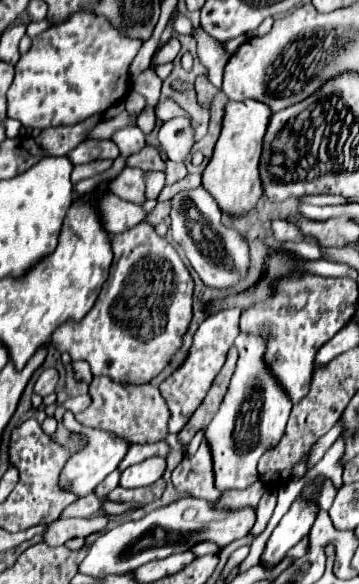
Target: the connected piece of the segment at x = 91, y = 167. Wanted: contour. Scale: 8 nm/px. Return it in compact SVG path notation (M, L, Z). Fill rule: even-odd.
M94 160L94 162L88 162L88 164L82 164L82 166L76 166L72 170L72 184L78 184L80 180L84 178L90 178L94 174L100 174L104 172L106 168L110 168L112 162L110 160Z

